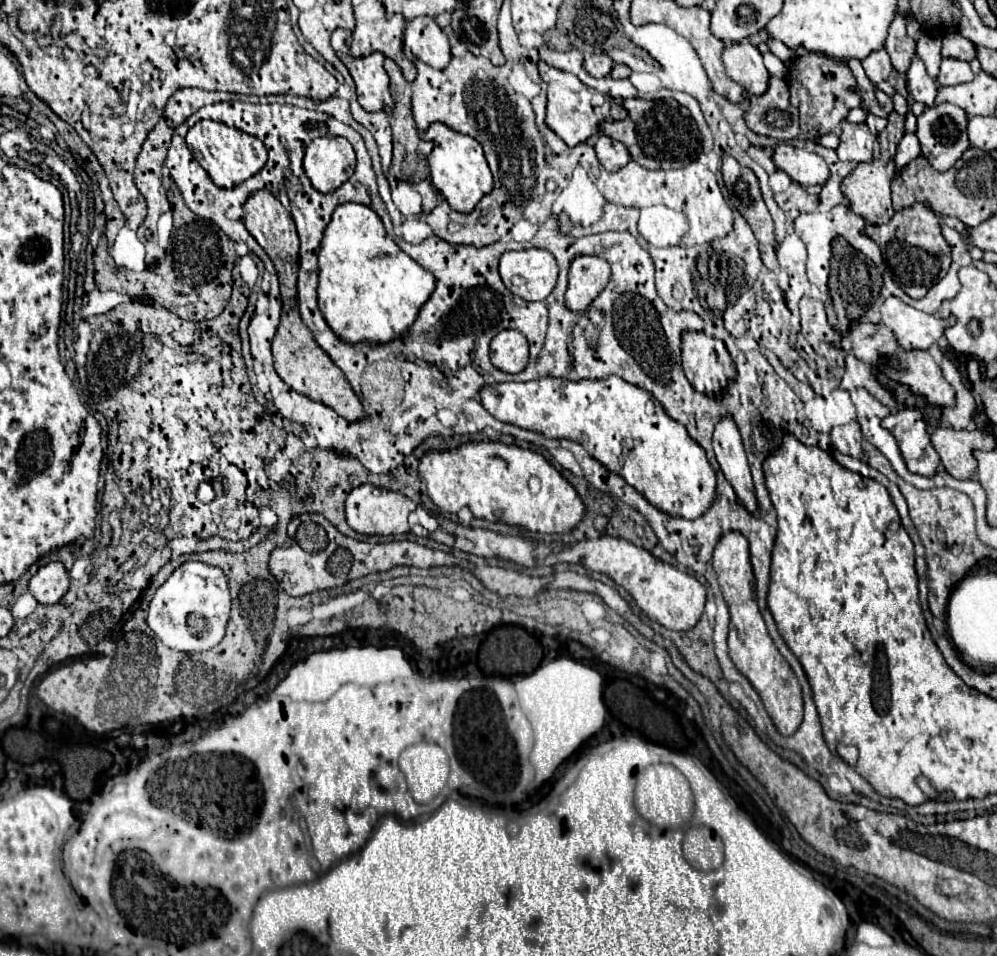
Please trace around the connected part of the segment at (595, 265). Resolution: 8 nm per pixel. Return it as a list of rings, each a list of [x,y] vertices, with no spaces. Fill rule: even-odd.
[[[579,256],[571,262],[565,306],[573,312],[585,310],[611,280],[609,264],[599,256]]]

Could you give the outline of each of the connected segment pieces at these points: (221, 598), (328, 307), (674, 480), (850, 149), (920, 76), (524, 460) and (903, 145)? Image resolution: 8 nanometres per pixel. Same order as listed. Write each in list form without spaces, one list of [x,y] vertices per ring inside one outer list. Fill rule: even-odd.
[[[183,562],[155,592],[149,604],[147,624],[165,646],[187,654],[203,652],[217,646],[225,636],[229,608],[229,582],[223,570],[203,562]]]
[[[345,202],[333,210],[331,222],[323,232],[323,240],[319,246],[317,302],[323,318],[343,342],[385,344],[393,338],[403,336],[415,322],[419,308],[429,300],[433,290],[435,276],[421,268],[387,236],[381,218],[369,206],[359,202]]]
[[[607,376],[599,380],[567,380],[567,378],[537,378],[531,382],[499,382],[487,384],[479,390],[485,410],[501,422],[515,424],[525,430],[539,432],[547,438],[565,438],[579,442],[595,460],[605,468],[625,478],[639,494],[643,494],[659,510],[681,516],[687,520],[699,518],[715,500],[715,470],[711,468],[705,450],[687,434],[685,426],[675,422],[659,402],[655,402],[655,414],[647,414],[647,402],[651,392],[635,386],[619,376]]]
[[[843,122],[841,124],[843,134],[841,134],[841,144],[837,148],[837,156],[847,162],[871,162],[873,160],[873,142],[875,136],[869,132],[865,124],[853,124],[853,122]]]
[[[919,56],[911,58],[911,66],[907,70],[907,82],[909,82],[909,92],[917,102],[933,106],[937,96],[937,82],[927,74],[925,64]]]
[[[467,442],[467,444],[451,448],[451,450],[429,450],[419,460],[419,478],[427,486],[429,498],[443,512],[449,512],[449,514],[457,514],[463,506],[469,506],[475,518],[485,518],[491,522],[501,520],[507,524],[525,526],[527,530],[545,532],[545,534],[569,532],[581,522],[581,518],[585,514],[583,502],[581,502],[577,490],[541,454],[519,448],[519,446],[509,446],[503,442]],[[531,476],[537,476],[537,480],[541,484],[537,494],[533,494],[529,490],[527,482]]]
[[[905,134],[903,140],[899,142],[899,148],[897,148],[897,156],[895,156],[895,164],[897,164],[897,170],[901,166],[905,166],[907,162],[911,162],[913,158],[917,158],[921,154],[921,148],[919,148],[919,140],[915,134]]]

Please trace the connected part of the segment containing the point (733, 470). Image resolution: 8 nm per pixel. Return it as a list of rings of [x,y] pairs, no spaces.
[[[723,416],[715,424],[713,450],[715,450],[717,462],[727,478],[727,482],[735,488],[735,494],[741,498],[745,508],[749,512],[753,512],[757,508],[753,478],[751,478],[751,470],[749,470],[749,464],[745,458],[739,428],[731,416]]]

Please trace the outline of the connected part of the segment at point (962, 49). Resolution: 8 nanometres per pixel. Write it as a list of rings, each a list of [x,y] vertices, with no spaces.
[[[951,30],[947,32],[947,36],[943,38],[943,52],[941,52],[945,58],[957,58],[957,60],[965,60],[965,62],[971,62],[977,58],[977,46],[963,38],[957,30]]]

